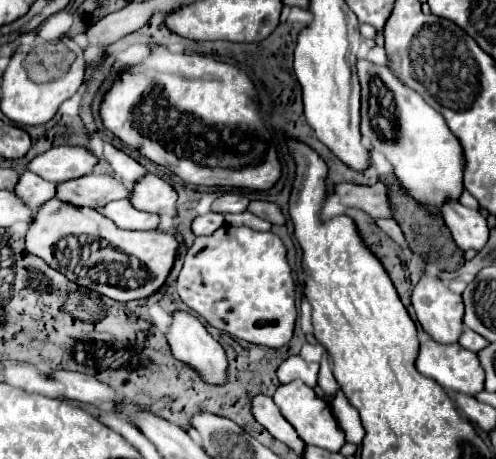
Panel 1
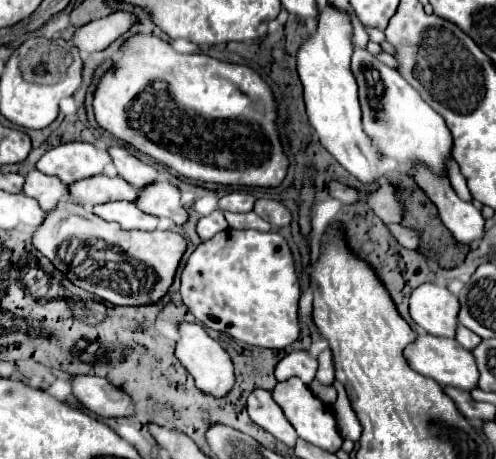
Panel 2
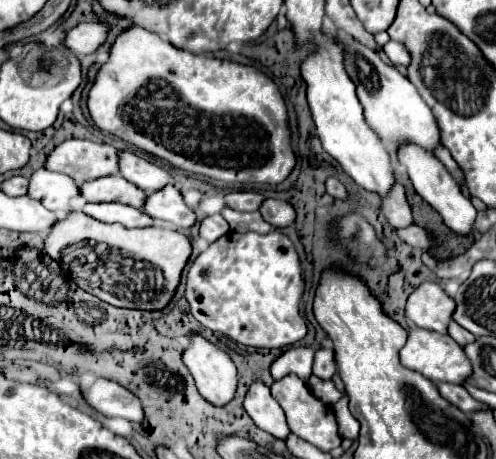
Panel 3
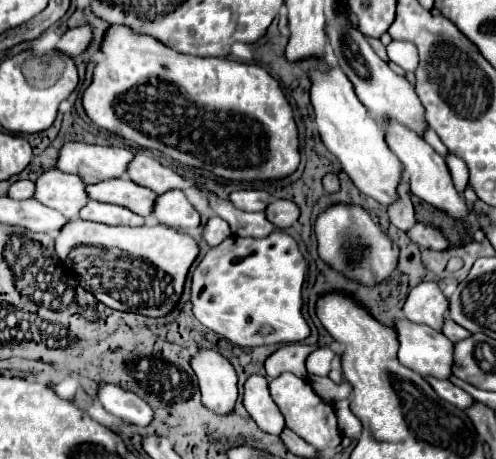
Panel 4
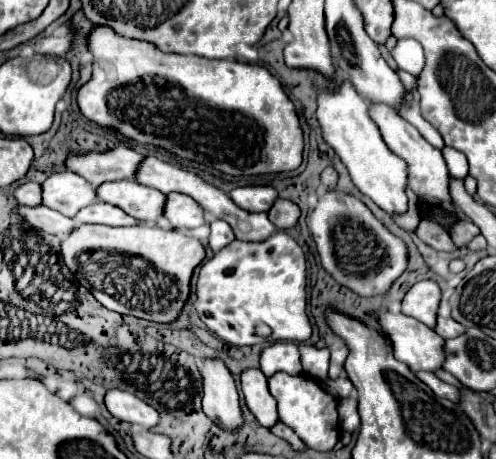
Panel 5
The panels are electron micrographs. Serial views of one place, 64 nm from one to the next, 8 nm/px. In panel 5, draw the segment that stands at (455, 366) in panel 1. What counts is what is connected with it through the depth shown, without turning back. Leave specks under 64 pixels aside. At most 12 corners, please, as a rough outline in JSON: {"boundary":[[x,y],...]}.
{"boundary":[[378,312],[396,360],[412,372],[442,368],[446,340],[404,314]]}

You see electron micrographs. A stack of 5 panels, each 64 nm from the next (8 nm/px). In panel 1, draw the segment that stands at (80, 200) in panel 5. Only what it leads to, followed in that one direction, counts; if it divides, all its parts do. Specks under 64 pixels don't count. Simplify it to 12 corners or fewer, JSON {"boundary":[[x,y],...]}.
{"boundary":[[22,172],[14,194],[36,210],[54,198],[56,184]]}

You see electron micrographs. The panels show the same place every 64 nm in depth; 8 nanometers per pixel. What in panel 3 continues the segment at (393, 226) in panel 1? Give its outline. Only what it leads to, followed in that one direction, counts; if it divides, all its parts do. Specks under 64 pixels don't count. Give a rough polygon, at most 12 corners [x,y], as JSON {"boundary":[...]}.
{"boundary":[[416,226],[396,230],[398,238],[414,248],[426,250],[432,244],[426,230]]}

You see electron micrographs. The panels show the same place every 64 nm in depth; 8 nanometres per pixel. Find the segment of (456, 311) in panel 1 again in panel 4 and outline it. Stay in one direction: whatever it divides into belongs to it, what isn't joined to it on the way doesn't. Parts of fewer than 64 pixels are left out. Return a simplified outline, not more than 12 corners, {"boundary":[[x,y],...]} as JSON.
{"boundary":[[422,282],[402,310],[442,330],[450,304],[436,282]]}

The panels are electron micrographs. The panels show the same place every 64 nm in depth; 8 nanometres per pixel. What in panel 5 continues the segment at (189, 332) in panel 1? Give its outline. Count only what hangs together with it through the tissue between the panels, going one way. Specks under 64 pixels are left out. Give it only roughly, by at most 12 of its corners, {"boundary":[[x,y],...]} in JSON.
{"boundary":[[204,358],[202,408],[224,428],[242,424],[240,396],[228,366]]}

